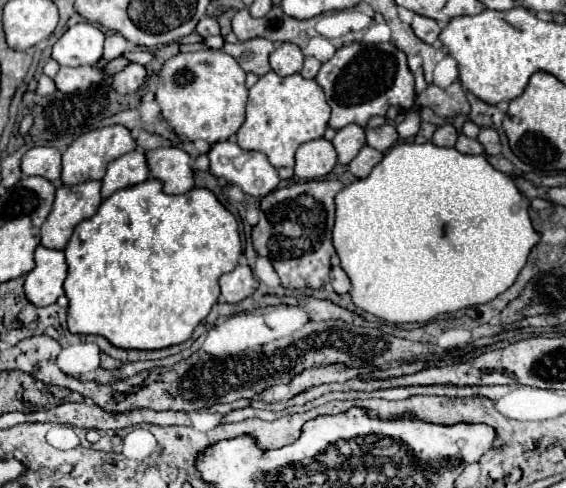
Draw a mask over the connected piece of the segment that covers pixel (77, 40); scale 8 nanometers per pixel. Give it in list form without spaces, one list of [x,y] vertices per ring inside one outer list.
[[[83,21],[69,27],[63,37],[53,45],[53,59],[59,65],[79,67],[97,63],[103,55],[105,35],[95,25]]]

